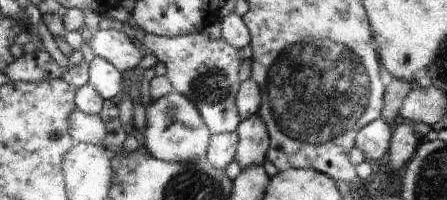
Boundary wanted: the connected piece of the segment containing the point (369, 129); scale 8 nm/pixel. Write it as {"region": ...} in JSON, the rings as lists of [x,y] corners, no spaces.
{"region":[[[379,118],[367,126],[363,126],[357,132],[355,146],[363,154],[363,160],[379,160],[385,152],[389,152],[389,140],[391,140],[391,126]]]}

